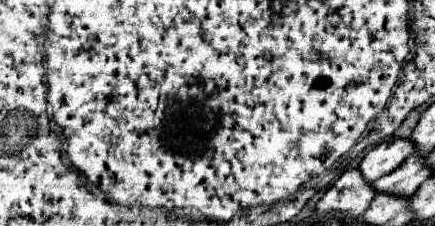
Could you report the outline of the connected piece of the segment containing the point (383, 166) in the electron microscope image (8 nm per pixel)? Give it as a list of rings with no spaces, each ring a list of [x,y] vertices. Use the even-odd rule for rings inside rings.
[[[388,139],[388,141],[382,141],[380,145],[372,147],[364,155],[364,159],[360,163],[360,171],[362,171],[364,179],[376,181],[378,177],[394,171],[412,153],[414,153],[412,139]]]

